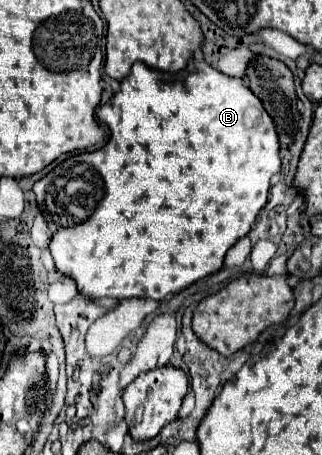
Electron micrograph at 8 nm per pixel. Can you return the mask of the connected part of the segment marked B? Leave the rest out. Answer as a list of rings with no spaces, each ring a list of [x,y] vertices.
[[[191,59],[186,69],[179,73],[163,73],[157,69],[147,67],[145,63],[137,61],[131,67],[131,73],[121,81],[121,89],[111,97],[111,101],[103,107],[99,107],[97,117],[109,125],[111,139],[107,145],[93,153],[79,153],[71,155],[65,161],[61,161],[49,175],[39,179],[33,187],[37,195],[39,211],[43,213],[49,229],[53,231],[51,239],[51,255],[55,259],[57,269],[63,275],[75,277],[77,289],[81,295],[87,295],[91,299],[99,297],[113,297],[113,299],[129,299],[129,297],[151,297],[155,301],[163,301],[169,293],[177,293],[197,279],[203,279],[223,267],[225,253],[229,247],[237,243],[237,239],[245,237],[249,229],[255,223],[257,213],[267,203],[271,177],[279,171],[281,159],[279,159],[279,137],[273,125],[273,119],[263,109],[261,101],[253,95],[249,85],[243,79],[233,79],[229,75],[223,75],[221,71],[213,69],[205,61]]]

